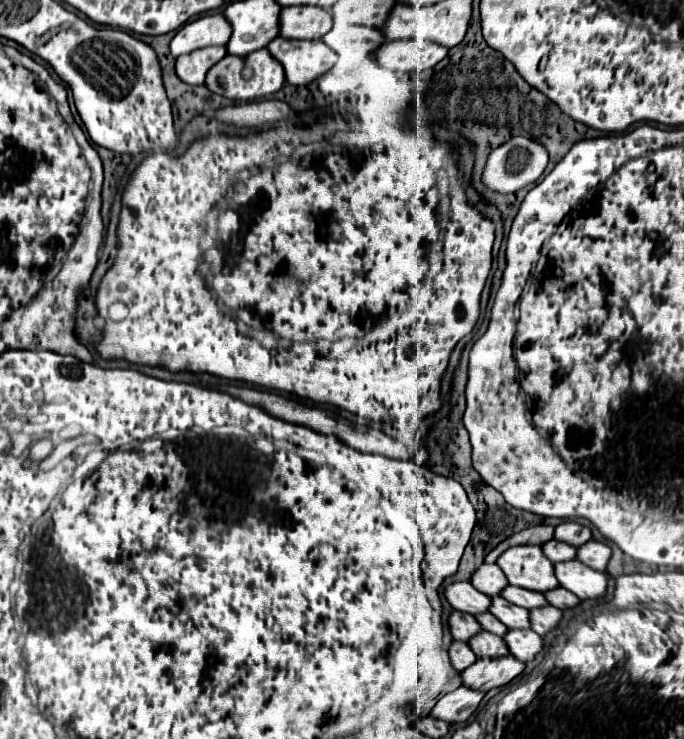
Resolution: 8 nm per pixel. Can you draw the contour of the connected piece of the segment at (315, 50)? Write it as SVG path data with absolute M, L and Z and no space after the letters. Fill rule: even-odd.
M275 37L267 49L283 65L285 79L291 85L307 85L315 81L337 61L337 53L329 49L321 39L297 41Z

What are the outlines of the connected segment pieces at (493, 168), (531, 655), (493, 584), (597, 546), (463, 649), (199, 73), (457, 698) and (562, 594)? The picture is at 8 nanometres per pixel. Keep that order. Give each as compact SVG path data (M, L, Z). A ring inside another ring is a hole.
M515 137L511 141L503 143L499 149L495 149L489 155L487 165L485 165L485 173L483 173L483 183L489 189L495 189L499 193L515 193L521 187L535 183L543 175L547 161L549 161L549 155L547 155L547 149L543 149L543 145L539 145L531 139L525 139L525 137Z
M511 629L505 635L507 645L511 645L511 655L523 663L533 661L541 651L545 651L545 639L531 629Z
M483 563L471 577L471 583L481 591L487 593L489 597L501 595L501 591L509 585L505 573L499 569L499 565L487 565Z
M591 539L587 545L581 545L577 549L577 559L593 569L599 569L599 571L605 571L609 559L611 559L611 547L601 543L601 541L595 541Z
M455 641L449 649L451 653L451 663L457 671L465 671L469 665L473 665L477 661L477 655L471 651L471 647L463 641Z
M203 47L195 49L177 59L177 75L189 85L203 85L205 73L227 55L225 47Z
M459 687L459 689L443 695L437 701L437 705L433 707L431 715L435 719L447 721L447 723L463 723L475 713L483 695L485 693L481 693L481 691L473 691L469 687Z
M557 587L553 591L547 591L547 599L551 601L551 605L559 607L559 609L569 609L569 607L577 607L581 603L581 599L577 595L573 595L571 591Z

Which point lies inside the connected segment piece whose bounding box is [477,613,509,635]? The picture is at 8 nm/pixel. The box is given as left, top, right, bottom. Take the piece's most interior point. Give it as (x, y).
(490, 623)

